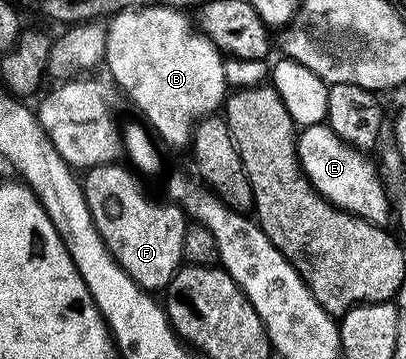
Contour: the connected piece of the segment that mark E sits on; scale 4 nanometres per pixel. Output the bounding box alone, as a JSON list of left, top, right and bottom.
[297,124,389,227]

